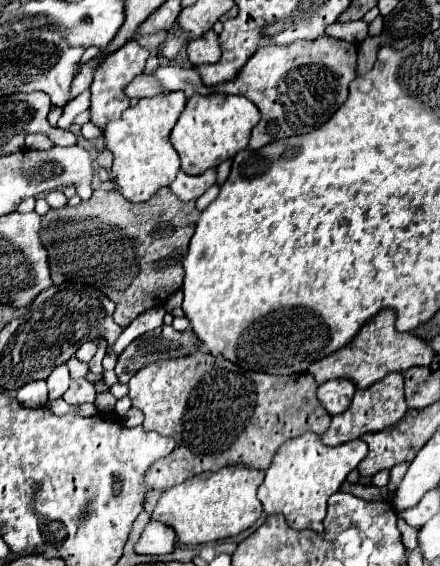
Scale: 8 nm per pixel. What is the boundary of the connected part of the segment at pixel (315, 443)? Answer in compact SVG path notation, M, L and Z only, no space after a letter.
M306 432L300 438L288 440L284 448L276 452L258 490L258 500L266 514L284 514L290 528L322 532L328 496L340 490L346 476L360 464L360 460L364 460L366 454L368 446L362 440L346 442L342 446L326 446L320 436Z

